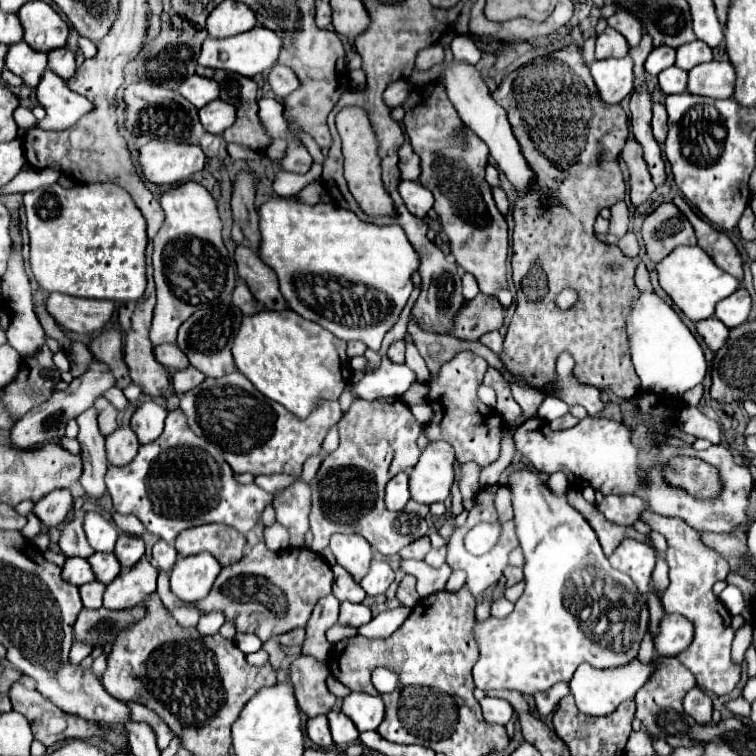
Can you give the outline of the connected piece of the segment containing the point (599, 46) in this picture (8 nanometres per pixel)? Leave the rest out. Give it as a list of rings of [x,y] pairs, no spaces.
[[[606,27],[604,33],[596,37],[596,59],[608,59],[608,57],[622,57],[628,55],[628,43],[626,39],[614,31],[612,27]]]

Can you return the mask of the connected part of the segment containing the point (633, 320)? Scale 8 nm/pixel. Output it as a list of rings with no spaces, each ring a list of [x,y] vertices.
[[[640,291],[630,301],[626,317],[626,333],[630,341],[630,355],[640,377],[644,393],[682,397],[688,389],[702,383],[706,375],[706,359],[700,343],[682,323],[678,313],[656,293]]]

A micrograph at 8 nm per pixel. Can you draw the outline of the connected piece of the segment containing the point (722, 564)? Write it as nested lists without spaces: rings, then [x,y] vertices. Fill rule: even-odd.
[[[646,511],[642,513],[642,521],[648,523],[654,531],[662,533],[668,541],[668,551],[666,551],[666,563],[670,567],[670,585],[666,591],[662,591],[660,599],[662,599],[662,605],[664,605],[664,611],[666,613],[678,613],[678,615],[684,615],[688,621],[692,621],[694,625],[694,641],[688,649],[684,649],[680,655],[678,655],[678,661],[692,671],[692,675],[696,677],[696,685],[704,691],[710,691],[714,695],[730,695],[732,689],[740,683],[740,675],[742,675],[742,665],[734,663],[732,661],[732,639],[734,639],[734,629],[730,625],[730,613],[726,611],[726,607],[720,603],[720,599],[712,593],[712,585],[720,579],[726,579],[726,575],[730,573],[730,567],[728,563],[712,549],[708,549],[698,533],[688,525],[684,523],[682,519],[672,519],[672,517],[664,517],[660,519],[658,515]]]

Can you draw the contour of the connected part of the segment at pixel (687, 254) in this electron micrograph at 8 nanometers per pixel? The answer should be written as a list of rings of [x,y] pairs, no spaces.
[[[698,245],[676,247],[666,259],[662,259],[662,263],[656,265],[656,271],[660,287],[672,297],[674,305],[692,321],[702,321],[706,317],[712,317],[716,303],[732,295],[740,287],[740,281],[722,271]]]

